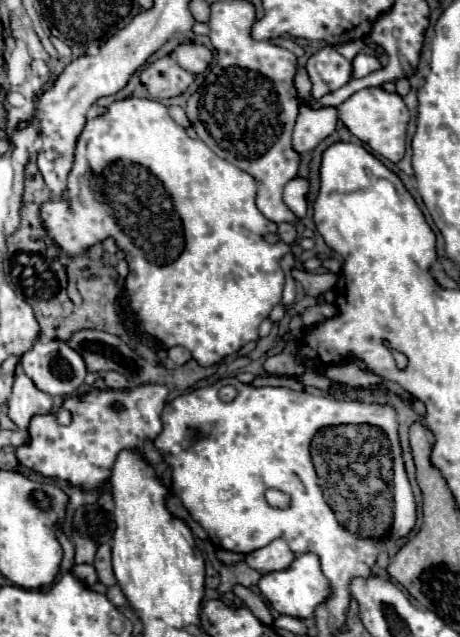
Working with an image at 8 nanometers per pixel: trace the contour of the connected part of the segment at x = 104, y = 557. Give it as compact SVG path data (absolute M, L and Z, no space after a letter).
M100 545L98 547L94 567L96 567L96 573L98 573L98 581L102 581L104 585L116 585L116 577L114 577L114 571L112 571L112 561L110 561L110 545Z

